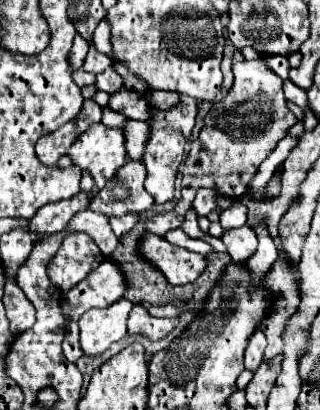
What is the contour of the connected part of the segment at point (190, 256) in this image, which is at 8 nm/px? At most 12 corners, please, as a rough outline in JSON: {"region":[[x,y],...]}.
{"region":[[145,232],[137,254],[171,286],[193,284],[207,258]]}

